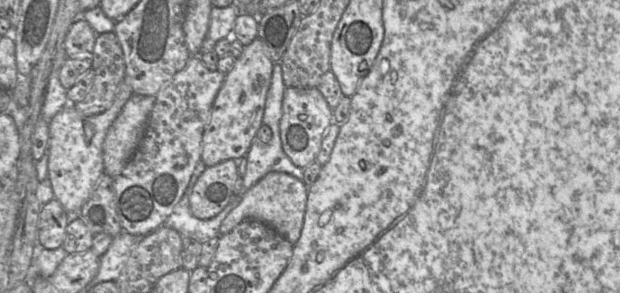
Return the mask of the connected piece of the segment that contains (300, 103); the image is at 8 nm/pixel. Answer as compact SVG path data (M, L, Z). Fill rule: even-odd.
M285 88L280 137L282 148L293 164L305 168L315 162L323 137L333 123L333 115L333 109L317 88Z

